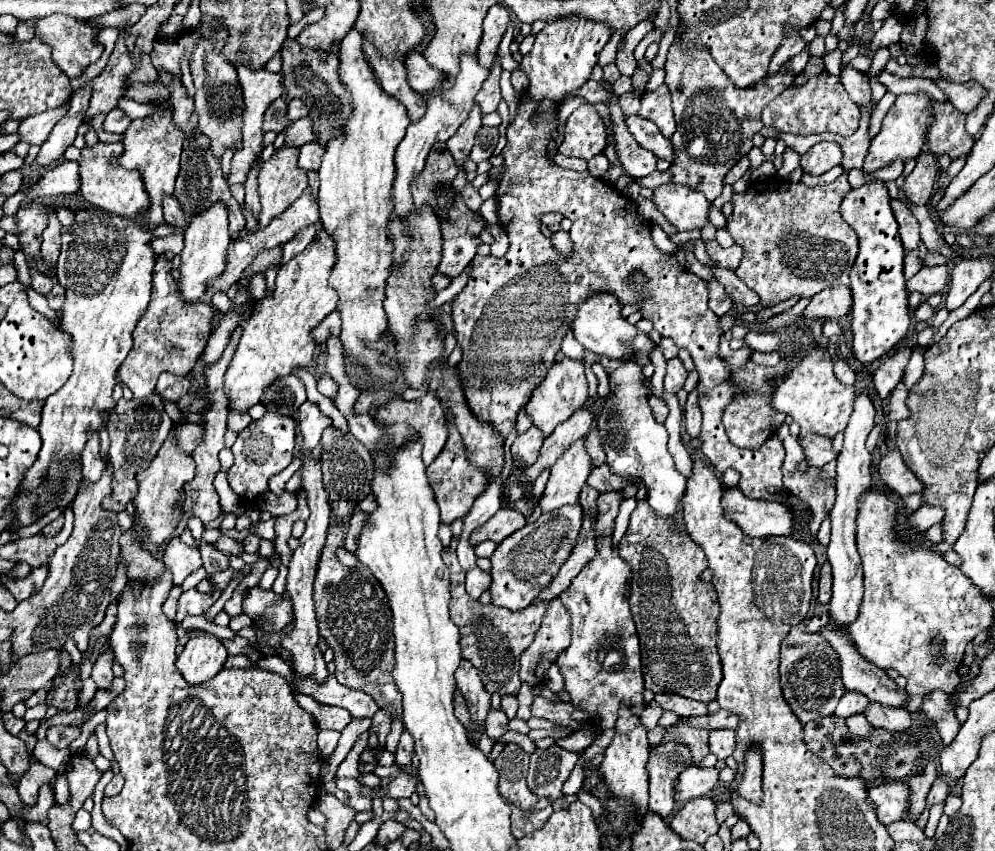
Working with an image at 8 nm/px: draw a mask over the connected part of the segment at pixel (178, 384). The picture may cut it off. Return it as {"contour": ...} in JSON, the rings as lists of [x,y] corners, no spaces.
{"contour":[[[161,374],[157,382],[157,394],[169,402],[179,402],[191,388],[191,382],[187,376],[175,376],[175,374]]]}

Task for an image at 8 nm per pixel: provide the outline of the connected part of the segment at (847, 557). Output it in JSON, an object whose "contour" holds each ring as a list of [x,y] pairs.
{"contour":[[[863,388],[855,398],[853,414],[845,428],[843,450],[837,456],[837,502],[831,512],[833,530],[831,530],[831,544],[827,548],[827,558],[833,566],[833,598],[829,602],[829,616],[833,618],[833,622],[841,626],[849,626],[853,618],[857,620],[857,612],[859,612],[861,596],[863,596],[863,568],[857,554],[857,546],[855,546],[855,518],[857,518],[859,496],[871,484],[871,470],[869,470],[871,454],[865,448],[865,440],[875,426],[873,420],[875,420],[875,408],[867,394],[867,388]]]}

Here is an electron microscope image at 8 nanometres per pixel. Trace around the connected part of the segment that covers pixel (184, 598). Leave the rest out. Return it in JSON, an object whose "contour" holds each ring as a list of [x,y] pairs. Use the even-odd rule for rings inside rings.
{"contour":[[[187,590],[181,594],[179,598],[179,610],[175,616],[175,622],[183,622],[187,616],[195,616],[195,614],[203,614],[208,610],[214,602],[221,596],[222,591],[215,591],[212,595],[201,594],[199,590]]]}

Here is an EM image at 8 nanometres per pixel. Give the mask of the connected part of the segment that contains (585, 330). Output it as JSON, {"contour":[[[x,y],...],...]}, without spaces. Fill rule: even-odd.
{"contour":[[[593,292],[593,296],[589,296],[589,300],[583,300],[579,304],[577,316],[573,320],[573,334],[581,342],[583,348],[587,348],[599,356],[609,356],[609,358],[621,356],[625,350],[625,342],[631,342],[637,352],[653,350],[653,342],[649,340],[649,336],[639,332],[637,326],[629,324],[627,318],[621,316],[621,304],[619,304],[617,296],[613,296],[611,292]]]}

